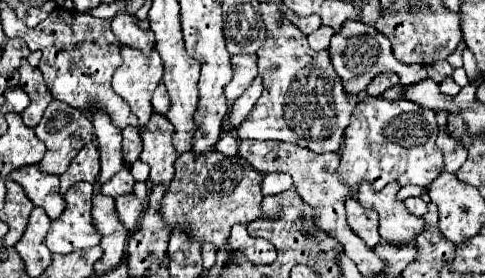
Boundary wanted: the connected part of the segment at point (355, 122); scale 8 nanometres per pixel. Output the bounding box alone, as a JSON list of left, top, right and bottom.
[338,97,442,191]

